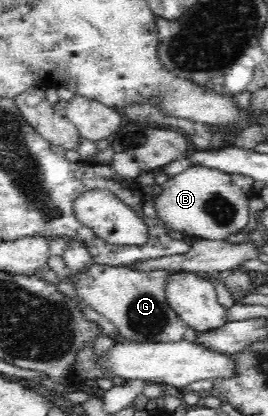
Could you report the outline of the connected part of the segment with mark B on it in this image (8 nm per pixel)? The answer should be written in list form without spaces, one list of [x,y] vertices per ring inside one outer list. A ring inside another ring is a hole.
[[[193,164],[169,177],[161,194],[153,199],[154,210],[167,229],[183,234],[185,239],[226,240],[232,234],[244,232],[250,222],[250,199],[246,192],[231,183],[226,172]]]

